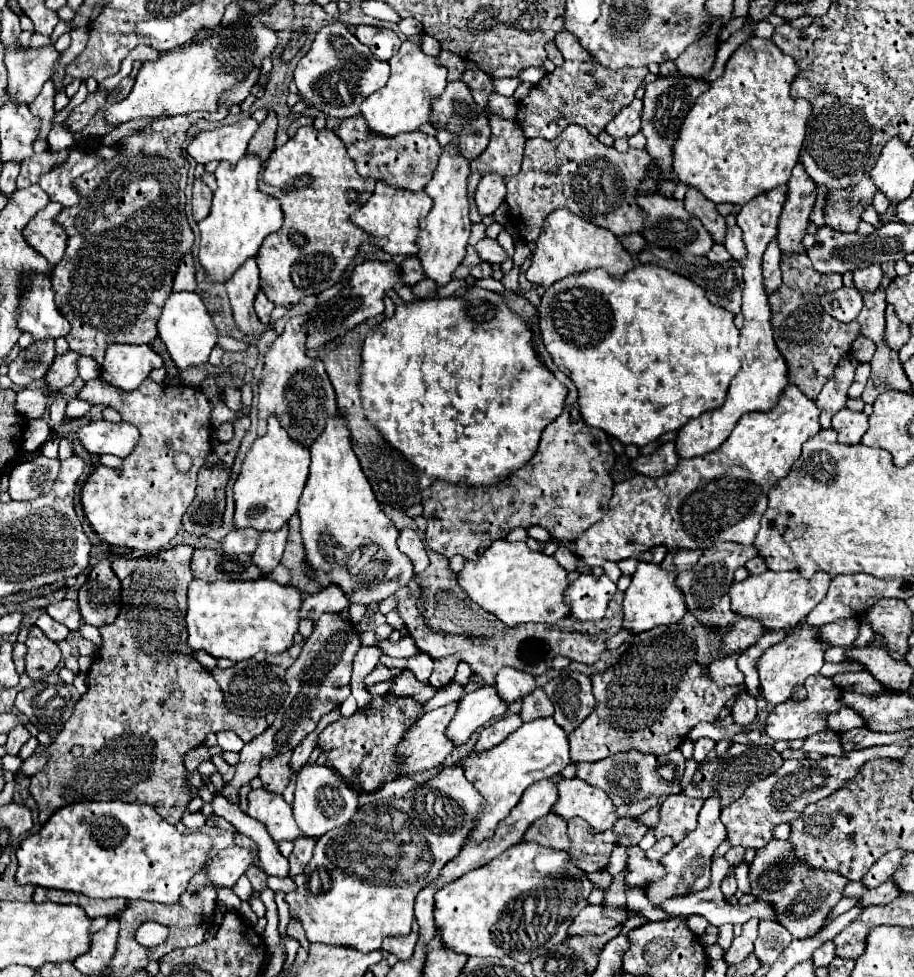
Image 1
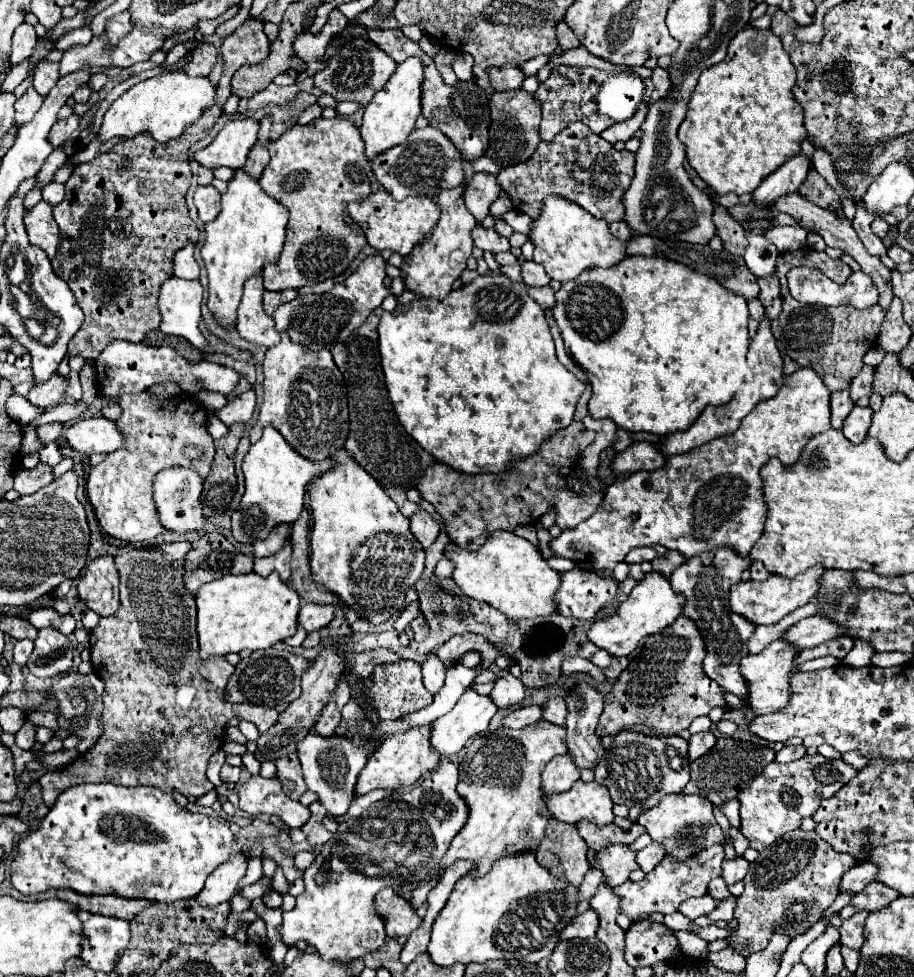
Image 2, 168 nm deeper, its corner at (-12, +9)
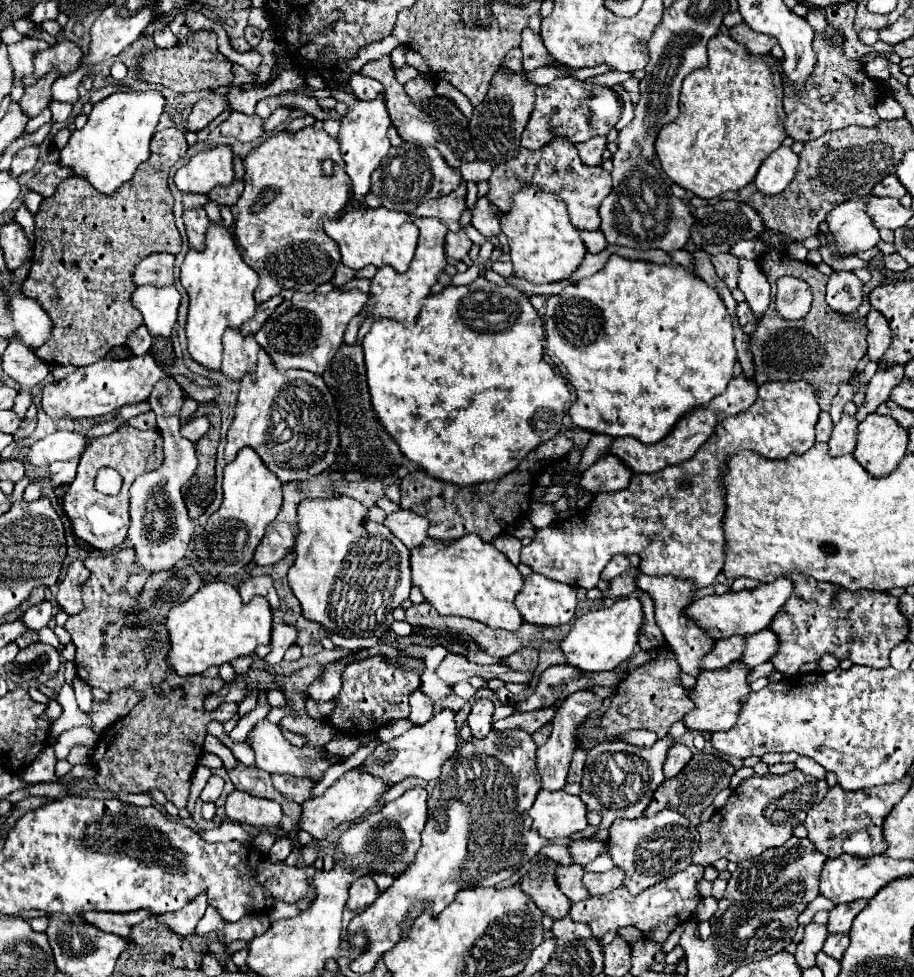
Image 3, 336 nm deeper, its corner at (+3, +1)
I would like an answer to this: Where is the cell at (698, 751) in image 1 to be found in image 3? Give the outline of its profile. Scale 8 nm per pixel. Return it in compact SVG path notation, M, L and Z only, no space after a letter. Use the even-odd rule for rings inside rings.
M675 743L671 749L669 749L669 755L667 755L667 761L665 761L665 777L671 779L675 777L691 759L691 749L681 745L681 743Z

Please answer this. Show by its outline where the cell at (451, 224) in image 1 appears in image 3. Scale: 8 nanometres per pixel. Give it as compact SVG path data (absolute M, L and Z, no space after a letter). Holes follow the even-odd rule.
M417 217L415 225L419 227L419 243L413 257L413 263L409 265L409 271L399 273L393 267L385 265L377 269L377 275L371 279L371 299L365 305L367 313L371 317L391 317L403 323L405 327L411 327L421 311L421 301L431 293L431 287L437 283L437 277L445 271L447 255L445 255L445 235L447 227L437 217Z

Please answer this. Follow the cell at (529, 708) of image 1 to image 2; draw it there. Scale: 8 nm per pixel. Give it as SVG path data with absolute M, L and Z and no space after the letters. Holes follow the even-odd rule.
M550 699L546 705L544 705L544 719L548 723L554 723L554 725L560 725L564 727L564 719L566 719L566 703L564 699Z

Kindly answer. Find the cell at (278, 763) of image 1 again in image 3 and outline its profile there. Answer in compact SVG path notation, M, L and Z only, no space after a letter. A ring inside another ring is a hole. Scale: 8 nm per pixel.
M273 773L271 777L273 777L273 787L289 801L301 805L309 799L309 791L313 789L313 783L305 779L293 779L293 775L285 775L285 773Z

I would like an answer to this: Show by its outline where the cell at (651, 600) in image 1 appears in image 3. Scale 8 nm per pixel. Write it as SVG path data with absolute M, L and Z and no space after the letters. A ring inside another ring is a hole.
M619 597L611 607L603 607L579 617L573 623L569 635L561 641L561 649L567 663L589 673L589 671L611 671L629 659L639 643L643 627L643 605L635 597Z

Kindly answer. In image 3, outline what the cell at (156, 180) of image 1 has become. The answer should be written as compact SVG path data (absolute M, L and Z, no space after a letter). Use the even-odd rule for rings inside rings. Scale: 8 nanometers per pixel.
M177 127L157 131L151 139L151 157L141 163L133 179L125 181L113 195L95 191L89 181L81 175L71 175L57 191L41 203L35 215L35 251L33 265L23 281L25 295L37 299L41 307L53 319L53 341L45 343L35 351L39 359L51 365L91 365L103 359L113 347L125 345L129 335L143 325L141 311L135 309L131 295L137 289L133 283L133 267L151 253L173 253L181 251L181 235L173 221L173 195L167 183L169 169L187 153L185 133Z

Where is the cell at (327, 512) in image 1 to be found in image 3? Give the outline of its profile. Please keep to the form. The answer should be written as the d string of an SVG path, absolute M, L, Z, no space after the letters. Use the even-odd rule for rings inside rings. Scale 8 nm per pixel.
M347 495L317 497L299 503L299 535L295 543L295 565L287 573L289 587L301 603L303 615L343 637L379 637L393 623L393 609L409 597L411 567L409 549L397 541L383 523L367 519L367 507Z

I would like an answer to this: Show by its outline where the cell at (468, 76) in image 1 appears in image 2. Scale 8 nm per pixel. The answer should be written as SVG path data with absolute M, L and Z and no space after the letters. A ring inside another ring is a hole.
M510 65L506 69L502 67L492 67L490 69L490 81L492 87L496 87L496 91L510 91L510 89L518 89L524 81L524 73L520 65Z

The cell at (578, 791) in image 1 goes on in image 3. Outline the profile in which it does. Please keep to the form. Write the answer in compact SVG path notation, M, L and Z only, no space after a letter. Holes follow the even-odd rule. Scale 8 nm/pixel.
M541 789L529 815L533 819L533 829L547 839L571 837L589 827L587 805L581 797L567 795L563 789L551 793Z

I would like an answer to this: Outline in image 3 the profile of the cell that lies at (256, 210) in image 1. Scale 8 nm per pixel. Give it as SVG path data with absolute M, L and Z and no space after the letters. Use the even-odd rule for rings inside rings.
M213 221L209 223L205 233L205 249L189 249L185 255L181 265L181 283L189 293L189 317L185 325L189 353L197 363L209 369L219 369L223 331L227 327L241 327L243 321L253 317L257 307L253 291L259 283L259 275L245 263L243 255L239 253L231 227Z

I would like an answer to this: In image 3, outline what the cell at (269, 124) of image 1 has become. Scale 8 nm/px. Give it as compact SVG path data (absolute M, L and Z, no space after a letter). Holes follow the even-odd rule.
M233 179L233 183L227 187L215 187L209 193L209 199L213 199L219 205L233 205L241 197L241 191L243 191L243 179Z

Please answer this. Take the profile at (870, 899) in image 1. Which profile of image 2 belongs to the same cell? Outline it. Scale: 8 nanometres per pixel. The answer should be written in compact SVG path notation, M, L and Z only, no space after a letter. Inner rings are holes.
M874 881L866 887L864 893L860 893L858 897L854 897L842 911L840 911L840 917L846 921L850 919L854 913L858 911L876 911L876 909L882 909L884 905L888 905L890 901L894 901L898 897L898 891L892 891L890 887L884 887L882 883Z

